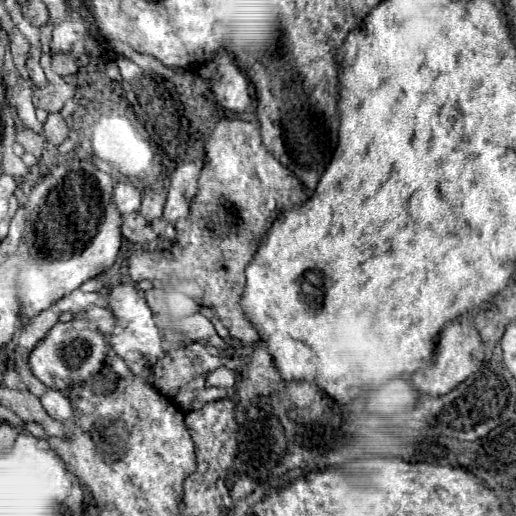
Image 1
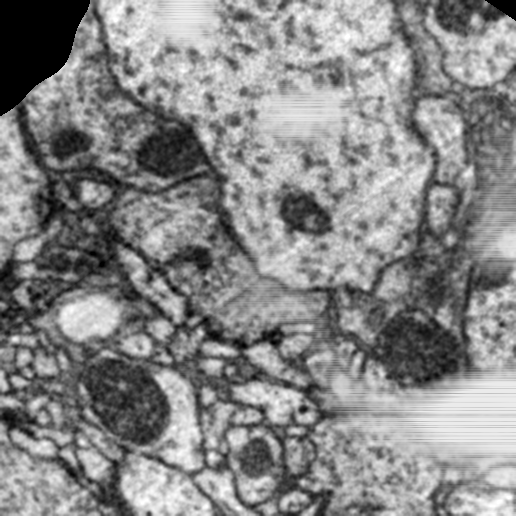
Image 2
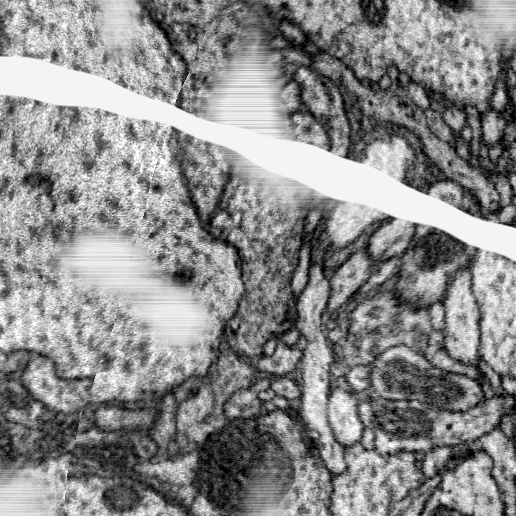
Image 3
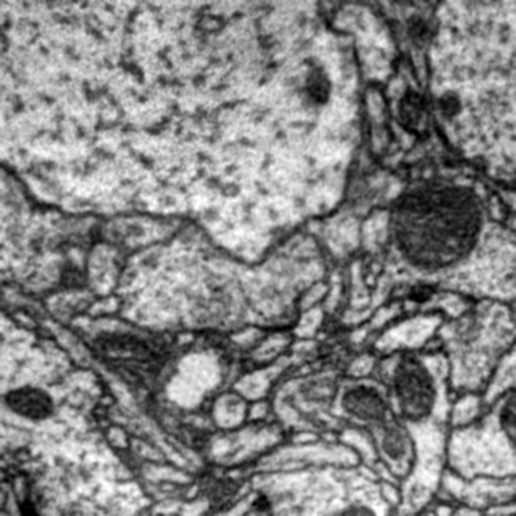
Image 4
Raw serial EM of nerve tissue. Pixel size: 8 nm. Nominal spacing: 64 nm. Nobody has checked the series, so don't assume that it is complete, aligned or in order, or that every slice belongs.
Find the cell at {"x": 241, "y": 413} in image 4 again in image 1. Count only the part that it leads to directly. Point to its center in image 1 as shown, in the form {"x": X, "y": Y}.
{"x": 129, "y": 198}

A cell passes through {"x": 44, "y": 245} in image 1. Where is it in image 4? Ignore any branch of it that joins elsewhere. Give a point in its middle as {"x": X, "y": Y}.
{"x": 233, "y": 447}

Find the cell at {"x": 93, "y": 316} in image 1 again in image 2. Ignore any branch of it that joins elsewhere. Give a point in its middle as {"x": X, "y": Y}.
{"x": 251, "y": 415}

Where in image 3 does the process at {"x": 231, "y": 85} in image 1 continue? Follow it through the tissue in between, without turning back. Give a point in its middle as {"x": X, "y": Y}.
{"x": 285, "y": 101}

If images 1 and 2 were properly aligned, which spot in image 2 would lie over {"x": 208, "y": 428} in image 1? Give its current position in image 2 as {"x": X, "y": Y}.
{"x": 383, "y": 392}

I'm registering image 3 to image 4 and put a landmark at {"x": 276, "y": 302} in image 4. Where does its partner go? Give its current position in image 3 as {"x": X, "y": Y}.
{"x": 270, "y": 306}

